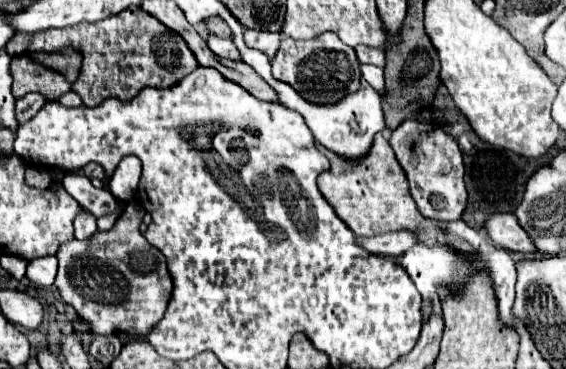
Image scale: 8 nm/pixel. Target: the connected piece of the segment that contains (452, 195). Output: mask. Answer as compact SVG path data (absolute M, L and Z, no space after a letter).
M406 120L392 132L390 146L394 148L396 158L408 176L410 194L422 216L438 222L460 218L466 208L468 194L464 188L464 164L458 142L436 124Z

